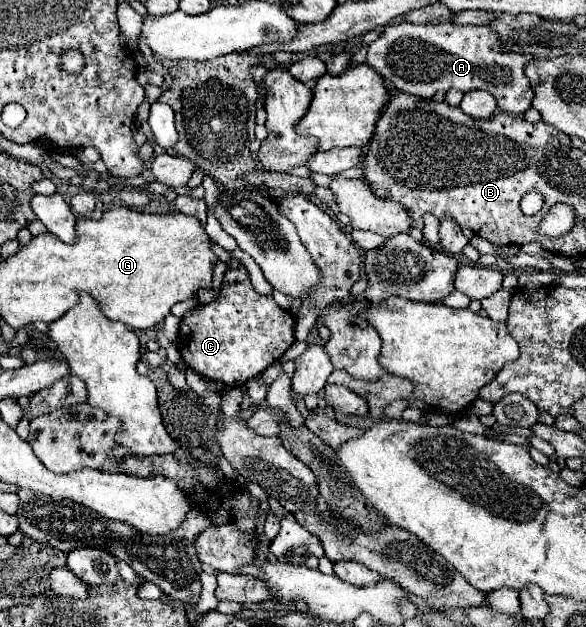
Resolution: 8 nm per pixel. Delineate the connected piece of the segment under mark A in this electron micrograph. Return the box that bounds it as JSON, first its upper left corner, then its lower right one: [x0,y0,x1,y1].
[367,23,533,115]

